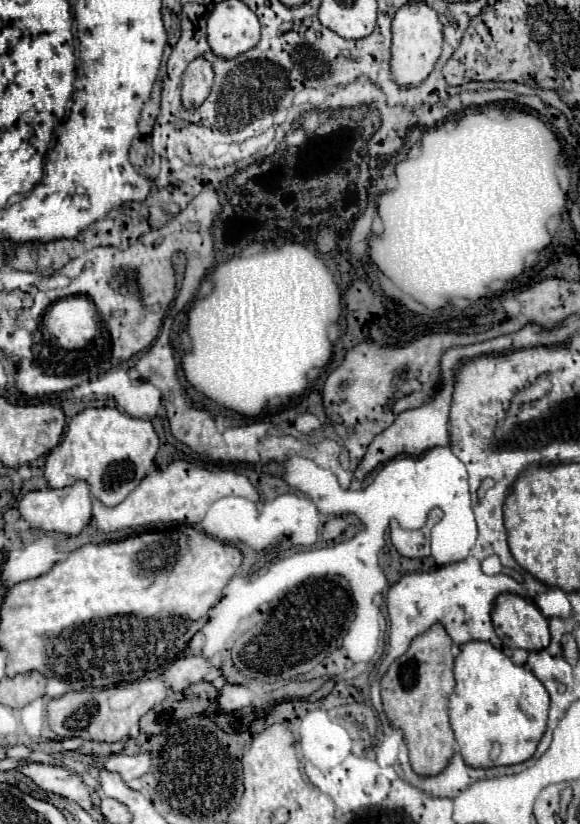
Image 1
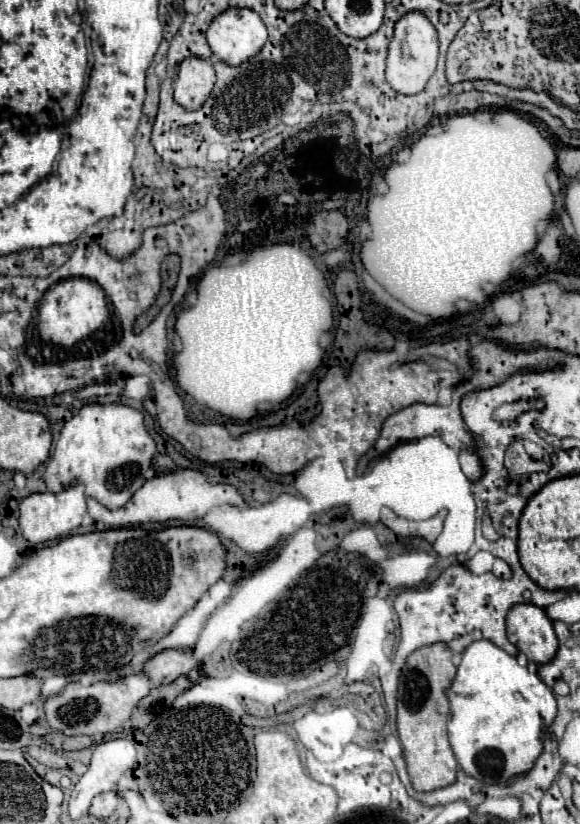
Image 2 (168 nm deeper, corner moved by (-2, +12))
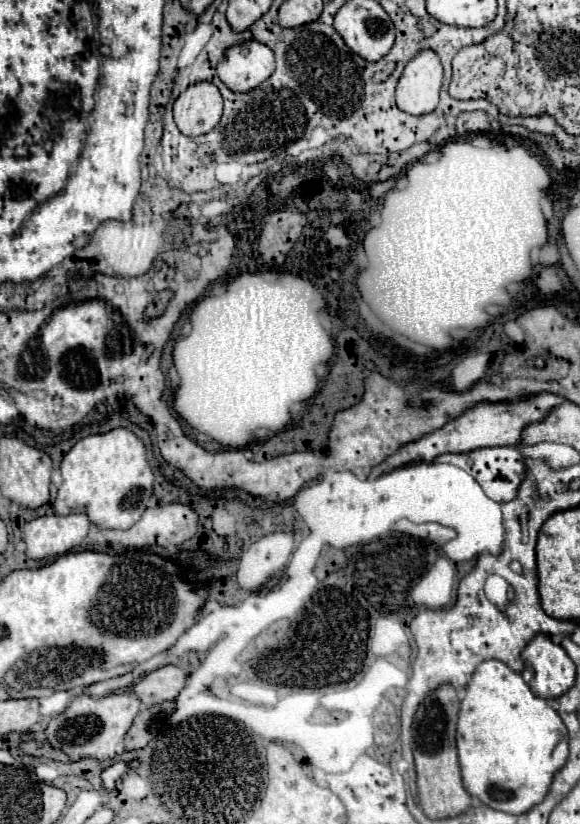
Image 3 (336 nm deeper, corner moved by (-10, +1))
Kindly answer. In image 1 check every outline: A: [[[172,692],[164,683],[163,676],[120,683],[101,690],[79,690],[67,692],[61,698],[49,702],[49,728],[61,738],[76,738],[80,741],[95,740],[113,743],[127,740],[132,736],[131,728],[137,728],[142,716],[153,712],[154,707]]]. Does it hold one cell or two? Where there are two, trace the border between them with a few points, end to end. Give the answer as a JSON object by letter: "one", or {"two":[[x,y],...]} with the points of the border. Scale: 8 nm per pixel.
{"A":"one"}

